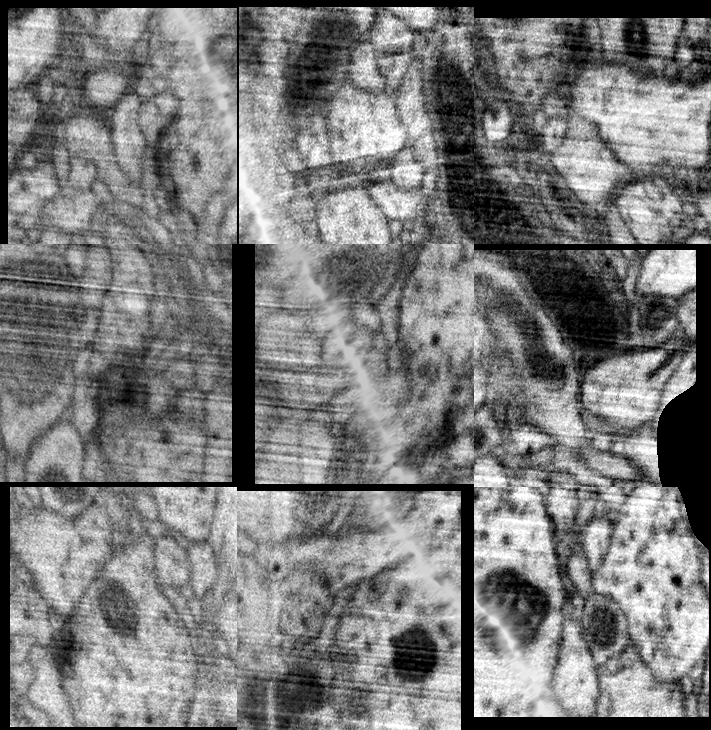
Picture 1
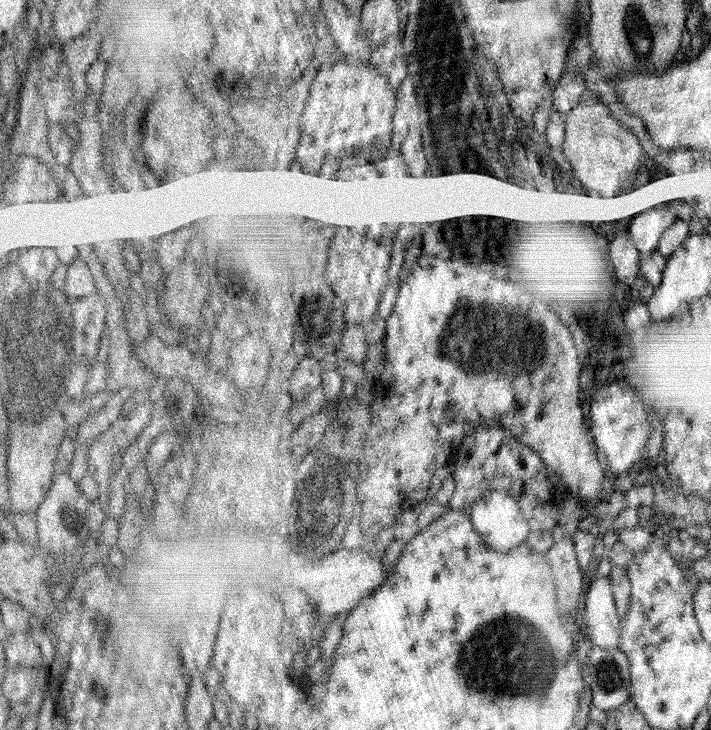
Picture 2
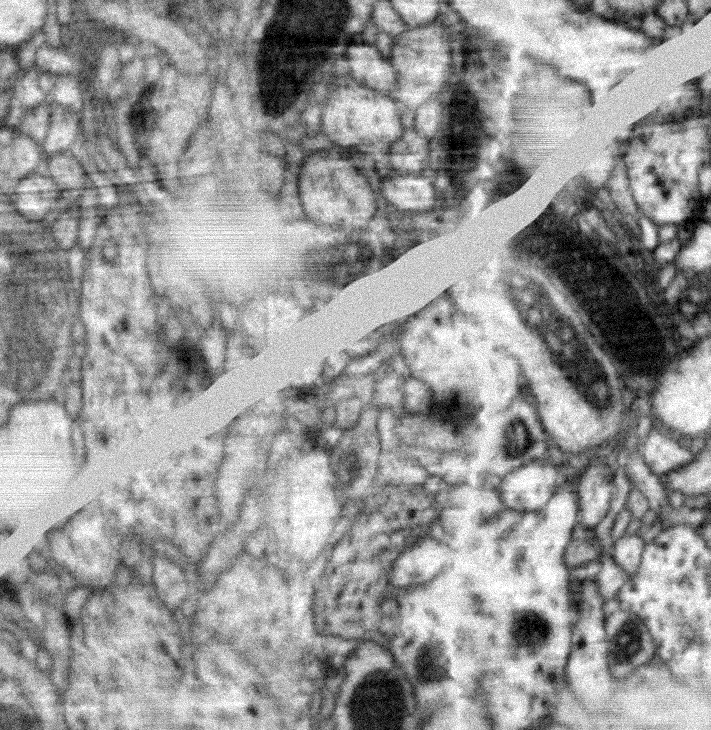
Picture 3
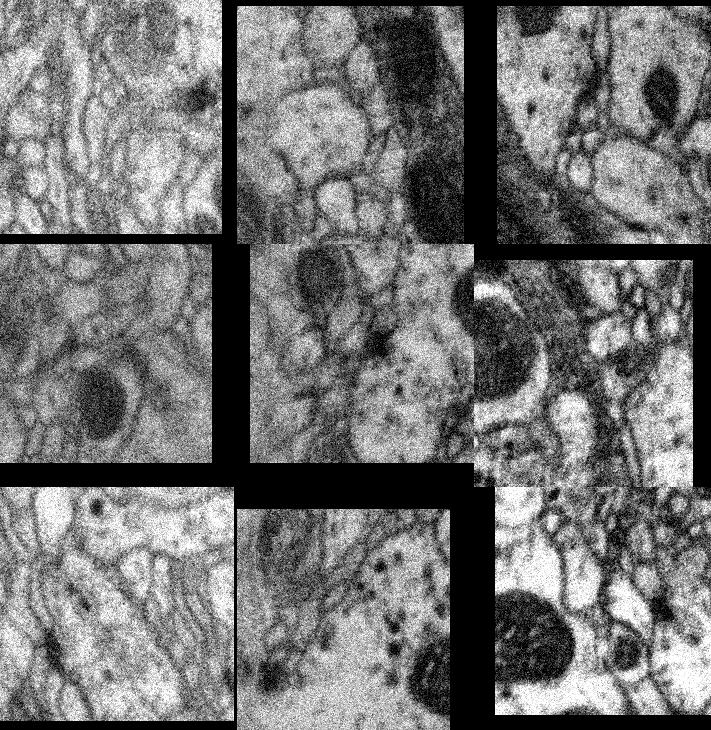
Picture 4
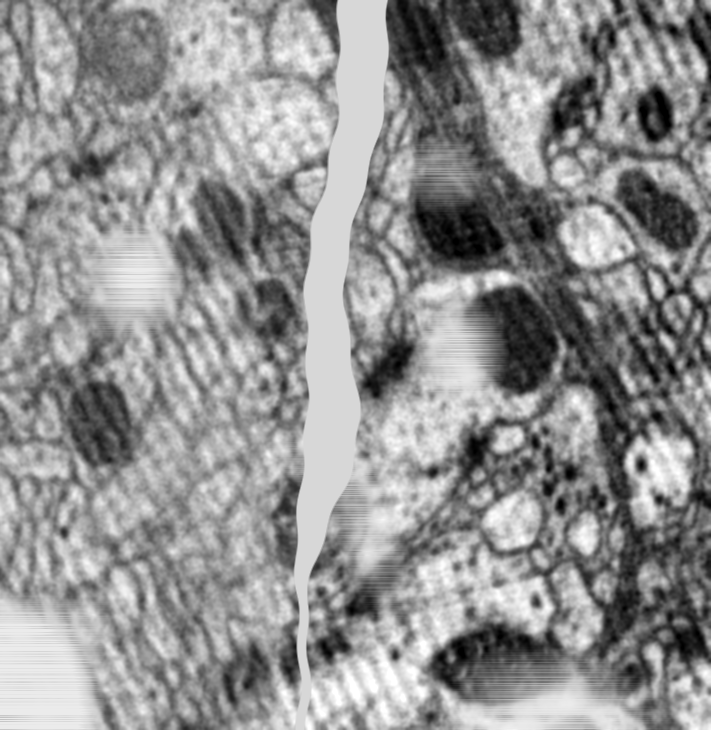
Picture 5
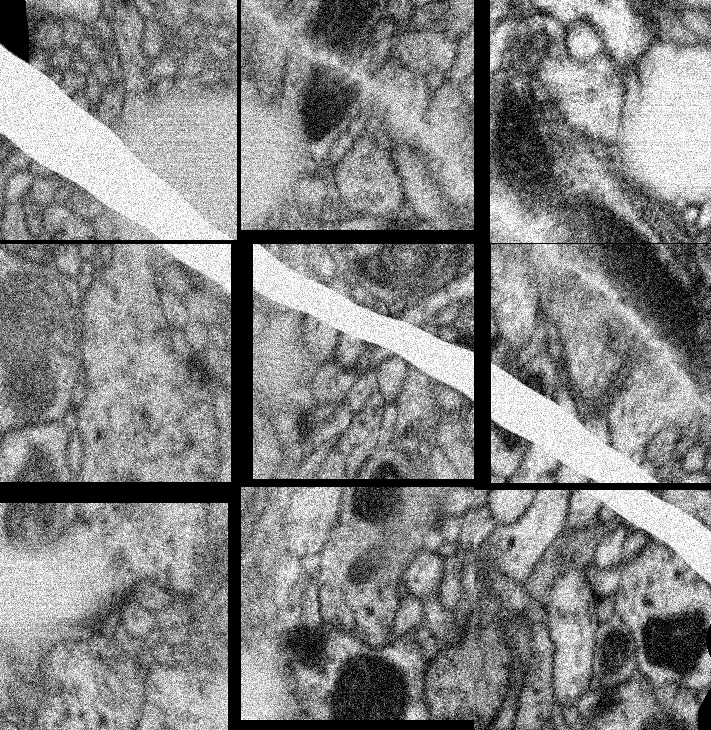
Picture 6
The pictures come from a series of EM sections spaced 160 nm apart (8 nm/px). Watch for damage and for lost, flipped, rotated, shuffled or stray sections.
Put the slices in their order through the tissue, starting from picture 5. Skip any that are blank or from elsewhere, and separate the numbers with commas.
5, 4, 2, 1, 3, 6

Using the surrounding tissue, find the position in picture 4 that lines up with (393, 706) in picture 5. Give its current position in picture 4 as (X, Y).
(365, 727)

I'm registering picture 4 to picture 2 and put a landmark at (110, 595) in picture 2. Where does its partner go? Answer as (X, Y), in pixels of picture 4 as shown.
(104, 561)

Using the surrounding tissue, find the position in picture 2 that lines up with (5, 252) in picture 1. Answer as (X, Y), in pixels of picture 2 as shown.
(7, 266)

